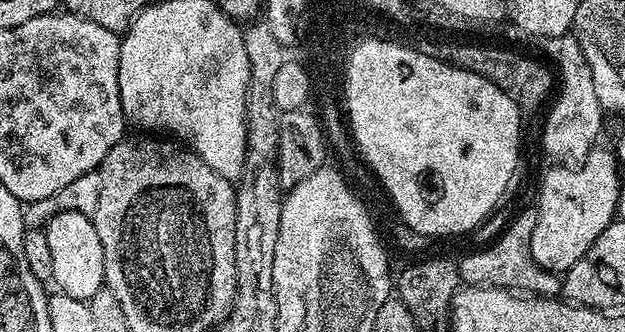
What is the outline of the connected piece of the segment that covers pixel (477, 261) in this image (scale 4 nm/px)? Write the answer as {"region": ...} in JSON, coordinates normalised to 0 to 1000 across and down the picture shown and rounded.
{"region":[[[850,623],[827,642],[824,666],[781,747],[766,747],[749,771],[733,774],[736,846],[755,867],[808,867],[856,898],[893,895],[901,877],[899,840],[853,789],[853,681],[859,681],[859,636]]]}

